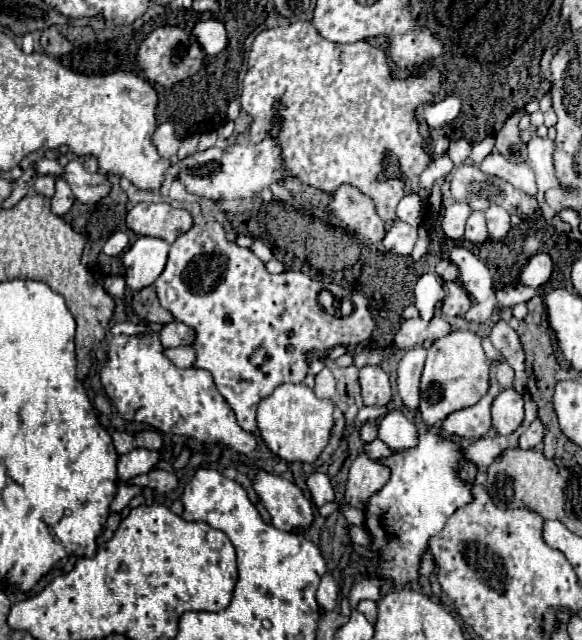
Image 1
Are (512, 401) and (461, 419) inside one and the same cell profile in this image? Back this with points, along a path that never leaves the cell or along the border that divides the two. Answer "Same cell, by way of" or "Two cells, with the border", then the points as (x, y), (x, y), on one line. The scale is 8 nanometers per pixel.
Two cells, with the border (492, 427), (491, 407), (493, 401), (496, 399), (496, 396), (498, 396), (498, 394), (501, 392), (501, 389)

